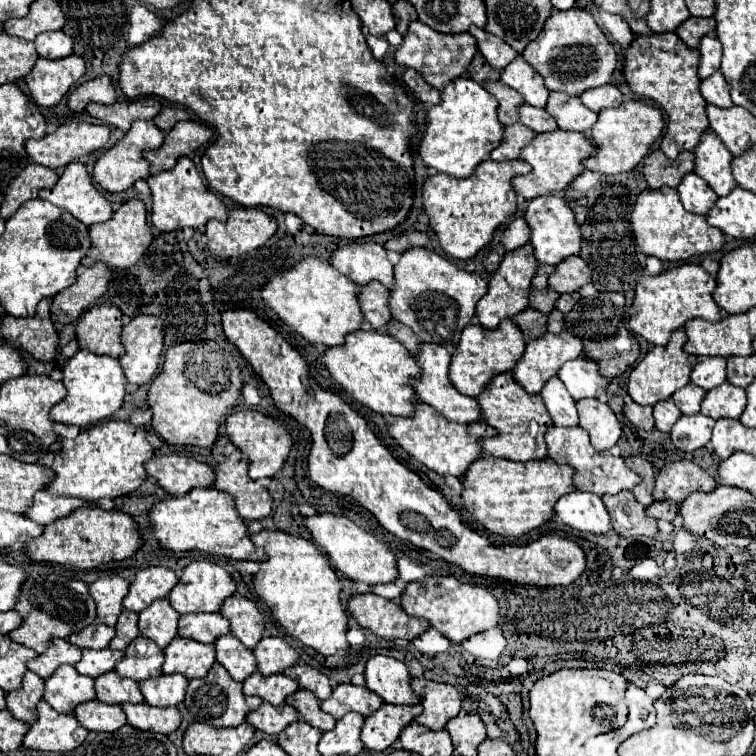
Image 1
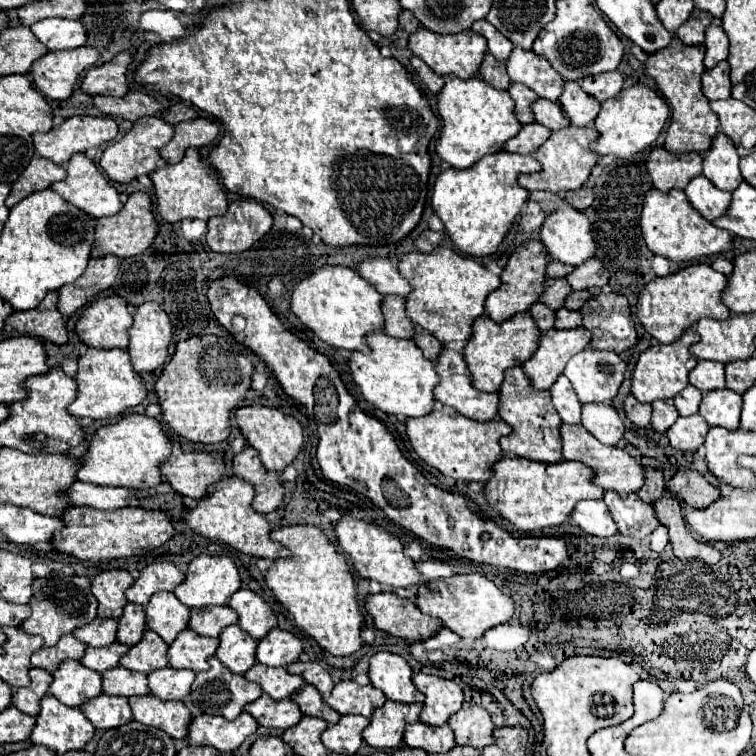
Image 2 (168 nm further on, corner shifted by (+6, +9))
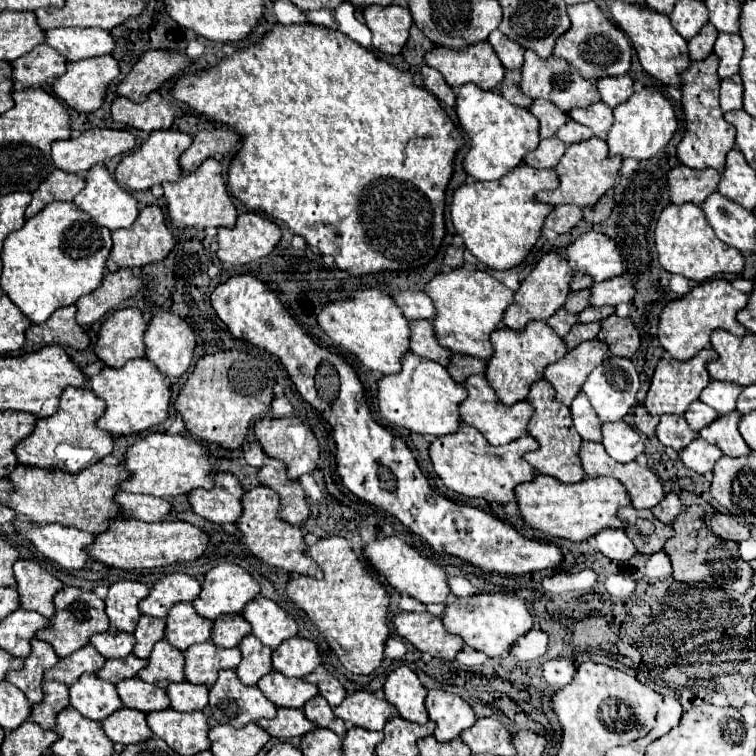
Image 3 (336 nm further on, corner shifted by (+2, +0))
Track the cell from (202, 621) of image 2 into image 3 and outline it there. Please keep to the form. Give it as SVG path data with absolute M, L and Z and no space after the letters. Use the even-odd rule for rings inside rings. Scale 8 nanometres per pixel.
M221 615L213 625L213 643L219 647L237 647L249 633L249 621L243 615Z

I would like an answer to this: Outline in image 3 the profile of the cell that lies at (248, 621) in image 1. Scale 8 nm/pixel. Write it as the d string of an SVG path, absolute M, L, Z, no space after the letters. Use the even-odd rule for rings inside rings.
M265 597L253 599L245 607L243 617L251 623L253 635L271 649L277 649L283 641L295 637L299 631L297 621L291 615L287 615L283 607Z

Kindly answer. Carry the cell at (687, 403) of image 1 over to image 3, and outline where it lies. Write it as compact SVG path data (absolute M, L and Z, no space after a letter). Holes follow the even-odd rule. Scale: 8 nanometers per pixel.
M695 401L693 405L689 405L689 409L685 413L685 419L687 419L687 423L691 425L693 431L701 431L709 423L713 423L717 417L719 417L717 411L713 411L713 407L709 407L701 401Z

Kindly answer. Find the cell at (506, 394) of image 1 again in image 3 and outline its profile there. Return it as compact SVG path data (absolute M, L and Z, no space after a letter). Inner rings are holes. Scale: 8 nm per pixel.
M543 379L537 381L531 387L531 393L527 401L535 407L535 415L529 421L529 433L539 441L539 449L525 453L525 461L529 461L533 467L537 467L539 473L551 475L563 483L579 483L585 479L585 471L581 467L579 459L579 447L581 447L581 437L577 435L577 429L573 427L573 419L567 413L567 407L563 403L555 401L555 391L553 387Z

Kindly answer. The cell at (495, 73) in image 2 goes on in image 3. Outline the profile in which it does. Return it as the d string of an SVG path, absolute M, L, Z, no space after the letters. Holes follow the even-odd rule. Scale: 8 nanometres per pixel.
M513 69L513 71L507 71L503 83L499 85L499 91L501 95L513 103L513 105L519 105L519 107L531 107L533 99L531 97L525 97L519 89L519 83L521 83L521 69Z

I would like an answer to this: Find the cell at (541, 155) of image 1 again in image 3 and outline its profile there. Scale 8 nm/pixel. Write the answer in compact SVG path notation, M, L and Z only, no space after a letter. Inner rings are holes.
M591 137L589 141L569 145L563 159L555 167L559 173L561 185L553 191L539 191L537 199L541 203L551 203L551 205L579 205L579 207L593 207L613 185L619 175L623 159L621 157L609 157L607 153L607 143L601 141L599 137Z

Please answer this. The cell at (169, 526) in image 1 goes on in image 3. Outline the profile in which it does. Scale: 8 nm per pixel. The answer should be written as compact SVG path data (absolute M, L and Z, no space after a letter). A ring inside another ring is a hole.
M255 487L247 491L241 499L243 503L243 515L237 521L237 529L243 533L241 543L259 559L265 563L279 567L287 573L299 573L299 575L309 575L309 577L319 577L321 579L321 569L313 559L305 555L307 543L305 543L305 529L299 525L291 525L279 517L281 505L279 505L279 495L269 489L269 487Z

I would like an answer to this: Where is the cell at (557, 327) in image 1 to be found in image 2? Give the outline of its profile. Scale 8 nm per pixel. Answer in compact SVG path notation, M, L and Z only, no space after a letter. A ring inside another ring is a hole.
M559 308L555 312L555 328L561 330L561 328L577 328L581 326L581 314L579 312L573 312L573 310L567 310L567 308Z

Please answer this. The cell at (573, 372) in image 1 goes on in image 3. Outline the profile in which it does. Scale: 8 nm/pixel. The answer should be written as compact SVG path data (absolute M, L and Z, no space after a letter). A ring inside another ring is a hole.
M609 357L605 363L601 363L585 381L583 385L583 393L589 397L591 405L595 407L599 419L603 423L611 421L621 421L635 405L635 395L639 391L639 375L637 375L637 369L635 365L631 363L631 359L625 359L625 357Z

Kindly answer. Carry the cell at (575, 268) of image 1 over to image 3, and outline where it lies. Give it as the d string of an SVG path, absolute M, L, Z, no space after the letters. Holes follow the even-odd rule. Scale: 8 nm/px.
M615 277L603 283L593 283L591 287L591 305L615 307L617 303L631 303L635 297L635 285L627 277Z

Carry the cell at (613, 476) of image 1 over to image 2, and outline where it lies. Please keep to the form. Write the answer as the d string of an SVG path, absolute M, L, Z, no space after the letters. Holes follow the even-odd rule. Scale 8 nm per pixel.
M563 424L561 426L561 442L563 442L563 458L565 460L579 460L579 462L587 464L589 468L593 468L593 472L595 472L593 484L601 486L603 490L615 490L621 496L627 496L629 492L637 492L643 486L643 466L639 462L635 462L635 458L631 458L619 446L611 448L611 446L601 444L581 424L575 424L575 426Z

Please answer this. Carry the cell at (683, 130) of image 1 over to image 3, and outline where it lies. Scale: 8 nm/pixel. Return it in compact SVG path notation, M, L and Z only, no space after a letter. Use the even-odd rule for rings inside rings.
M709 55L703 61L695 61L683 73L683 111L687 119L685 135L677 147L677 155L683 165L691 169L725 169L725 155L735 145L735 127L723 119L723 111L719 107L719 87L721 79L717 75L719 59L717 55Z

